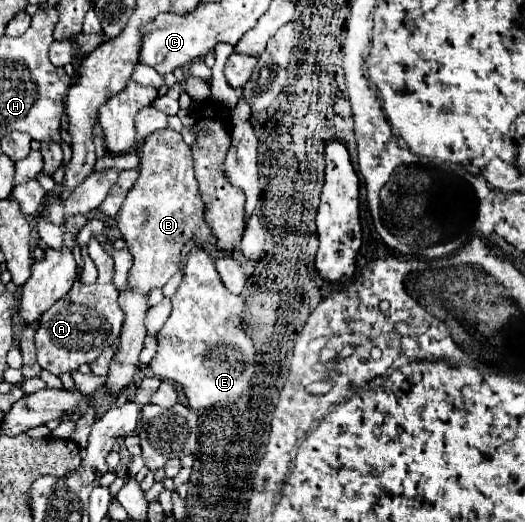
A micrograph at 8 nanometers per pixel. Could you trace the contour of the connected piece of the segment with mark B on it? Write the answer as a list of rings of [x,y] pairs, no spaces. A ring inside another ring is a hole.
[[[171,128],[155,132],[143,142],[139,154],[141,176],[135,182],[133,190],[127,194],[117,214],[117,226],[123,234],[123,240],[127,242],[127,248],[133,254],[133,268],[129,278],[131,290],[119,294],[119,306],[125,312],[125,322],[119,336],[119,346],[107,372],[105,390],[109,396],[115,396],[119,390],[123,390],[139,368],[139,352],[147,334],[143,326],[145,312],[149,308],[147,292],[151,288],[163,288],[167,280],[181,270],[181,250],[187,240],[197,238],[205,242],[213,236],[211,228],[203,220],[205,206],[199,198],[199,188],[195,182],[191,148],[183,142],[181,134]]]

